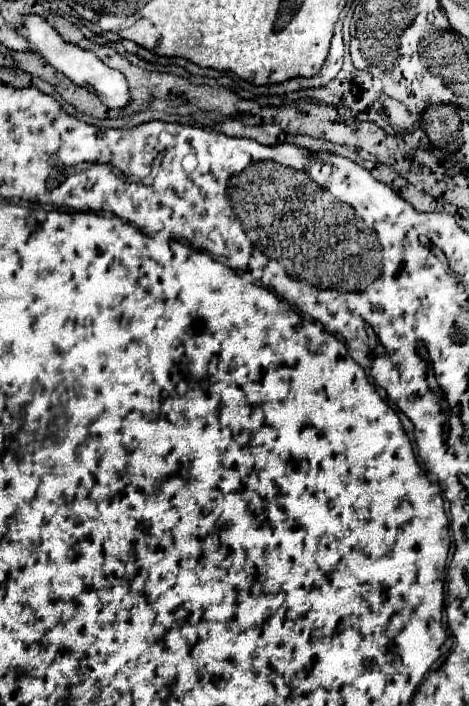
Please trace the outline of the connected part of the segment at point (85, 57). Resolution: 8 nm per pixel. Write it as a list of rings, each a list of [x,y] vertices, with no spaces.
[[[27,15],[25,17],[25,27],[23,27],[25,35],[29,37],[29,41],[33,41],[37,53],[47,61],[51,63],[59,73],[63,73],[65,77],[69,77],[73,83],[81,85],[81,87],[87,87],[89,91],[93,91],[109,109],[125,109],[129,107],[131,103],[131,95],[129,95],[129,85],[127,85],[127,79],[117,71],[117,69],[111,69],[107,67],[95,53],[91,51],[85,51],[73,43],[65,43],[61,39],[61,35],[39,15]]]

